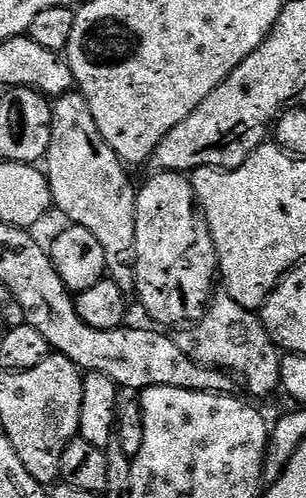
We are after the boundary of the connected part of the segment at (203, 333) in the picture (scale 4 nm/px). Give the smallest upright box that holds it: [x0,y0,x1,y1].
[175,293,282,399]

